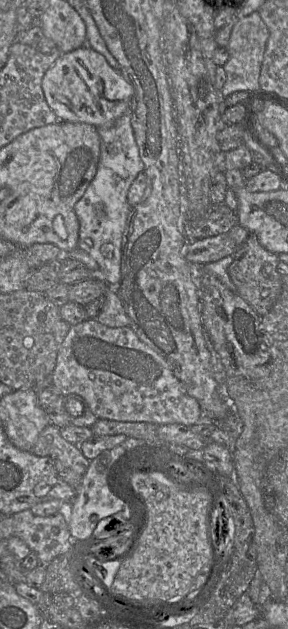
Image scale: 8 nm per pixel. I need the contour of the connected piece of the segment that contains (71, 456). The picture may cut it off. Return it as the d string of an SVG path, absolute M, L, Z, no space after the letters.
M49 424L40 433L32 448L32 453L39 457L48 456L52 458L59 477L72 486L76 490L77 495L77 490L89 468L90 460L83 455L82 451L76 445L66 441L62 437L60 430L57 426Z

